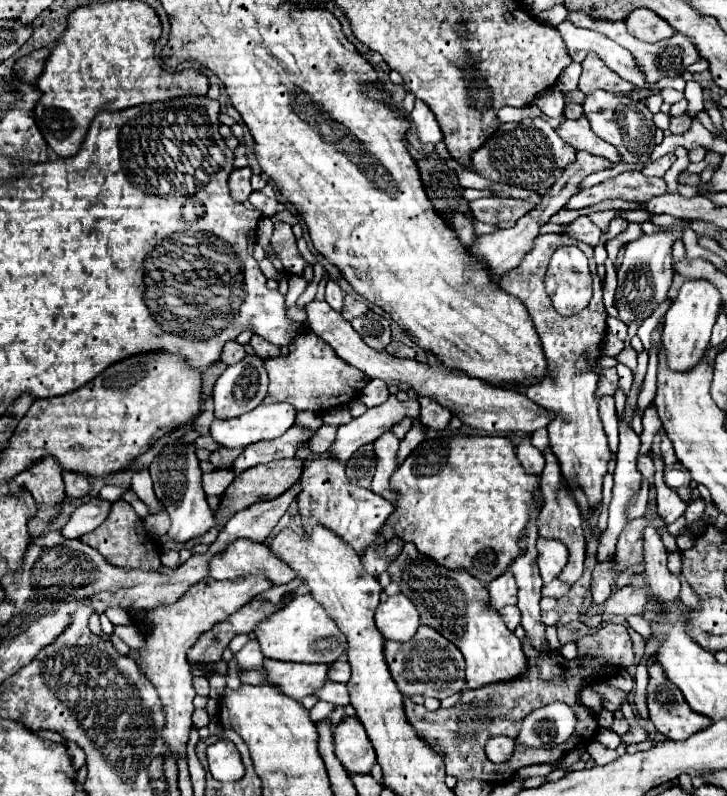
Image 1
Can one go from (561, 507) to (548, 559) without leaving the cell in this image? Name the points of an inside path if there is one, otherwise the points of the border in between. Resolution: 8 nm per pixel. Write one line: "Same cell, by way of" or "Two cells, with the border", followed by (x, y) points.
Two cells, with the border (540, 537), (555, 539), (567, 547), (569, 553), (568, 562), (559, 574), (559, 577)

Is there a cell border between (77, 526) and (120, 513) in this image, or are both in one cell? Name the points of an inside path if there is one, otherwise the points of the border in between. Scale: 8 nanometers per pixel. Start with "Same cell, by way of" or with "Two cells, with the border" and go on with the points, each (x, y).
Two cells, with the border (79, 539), (83, 534), (92, 532), (101, 526), (102, 523), (105, 523), (105, 520), (111, 513), (112, 504)

